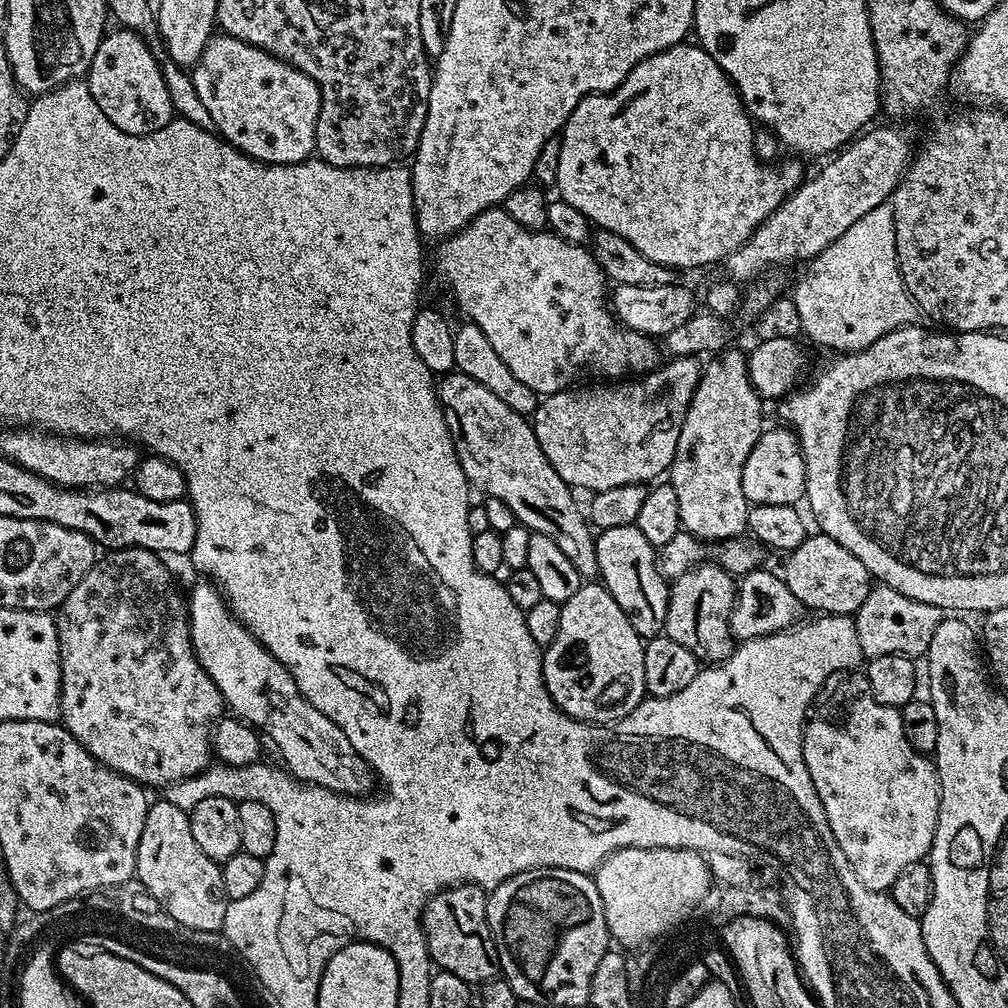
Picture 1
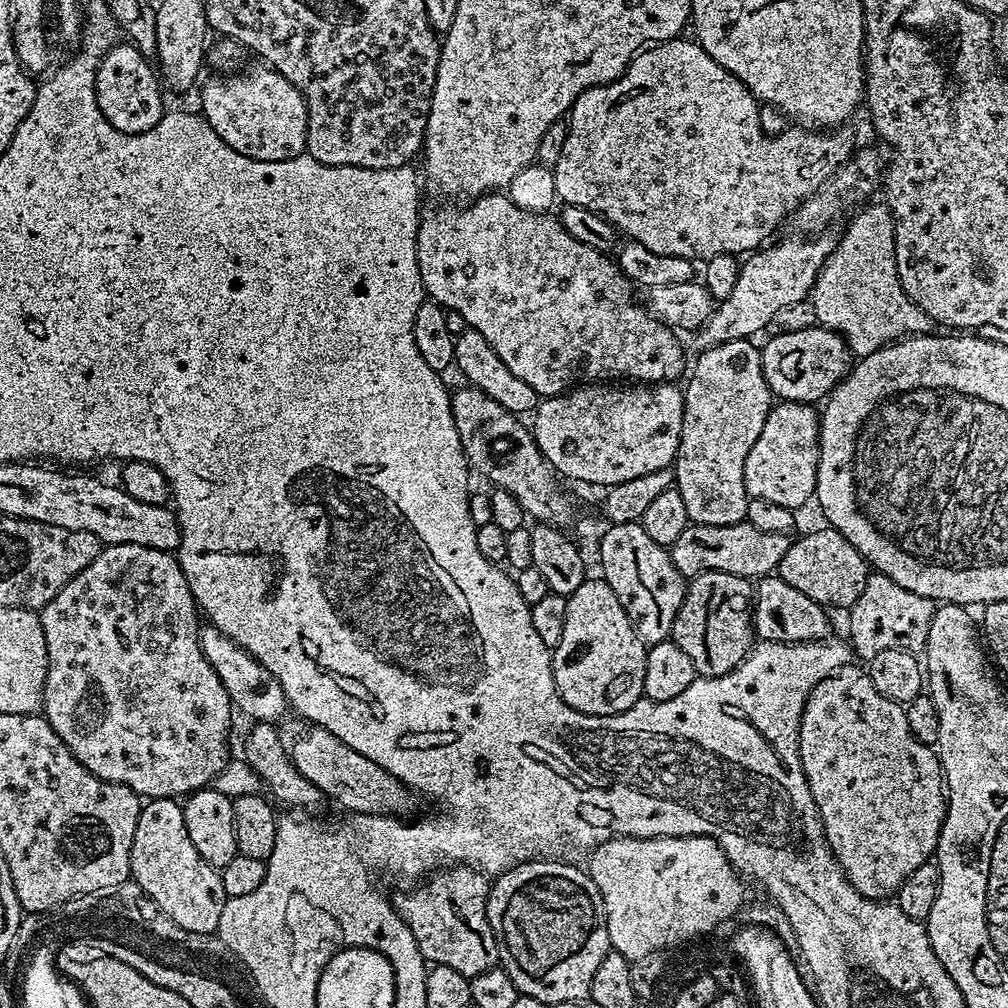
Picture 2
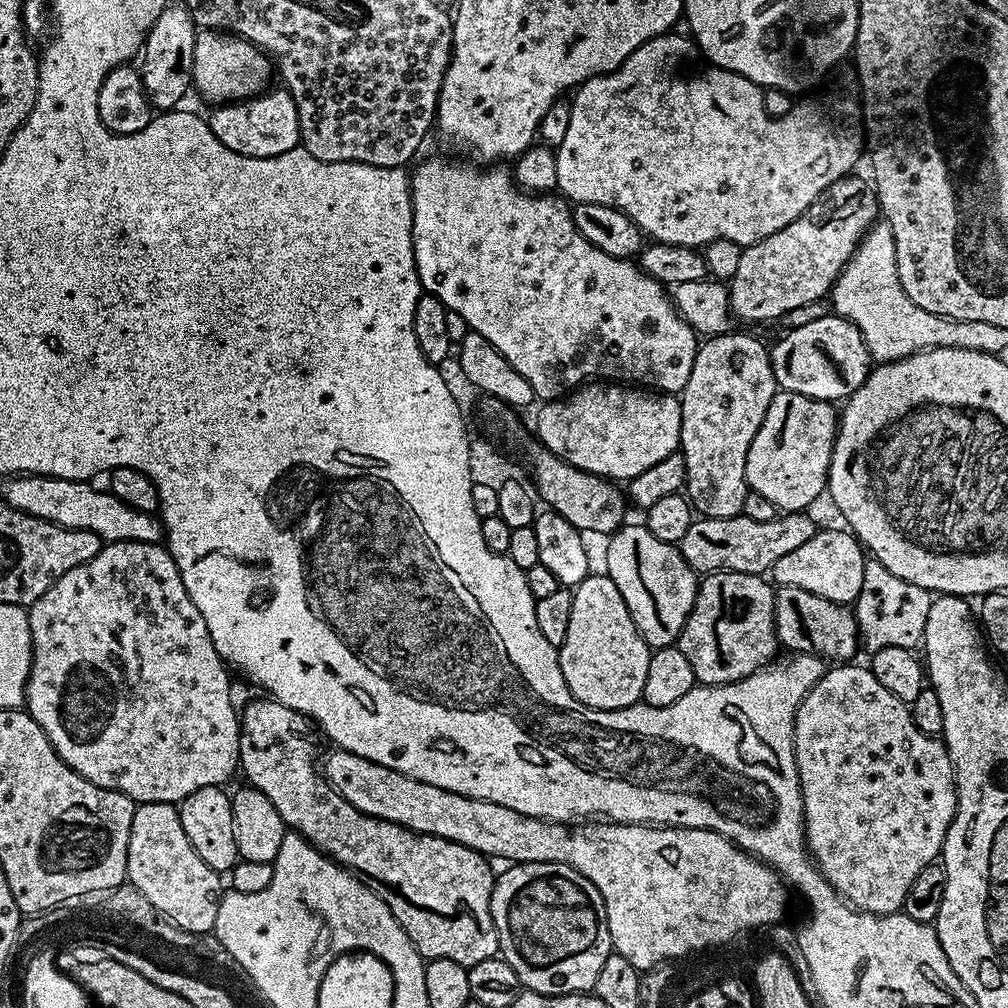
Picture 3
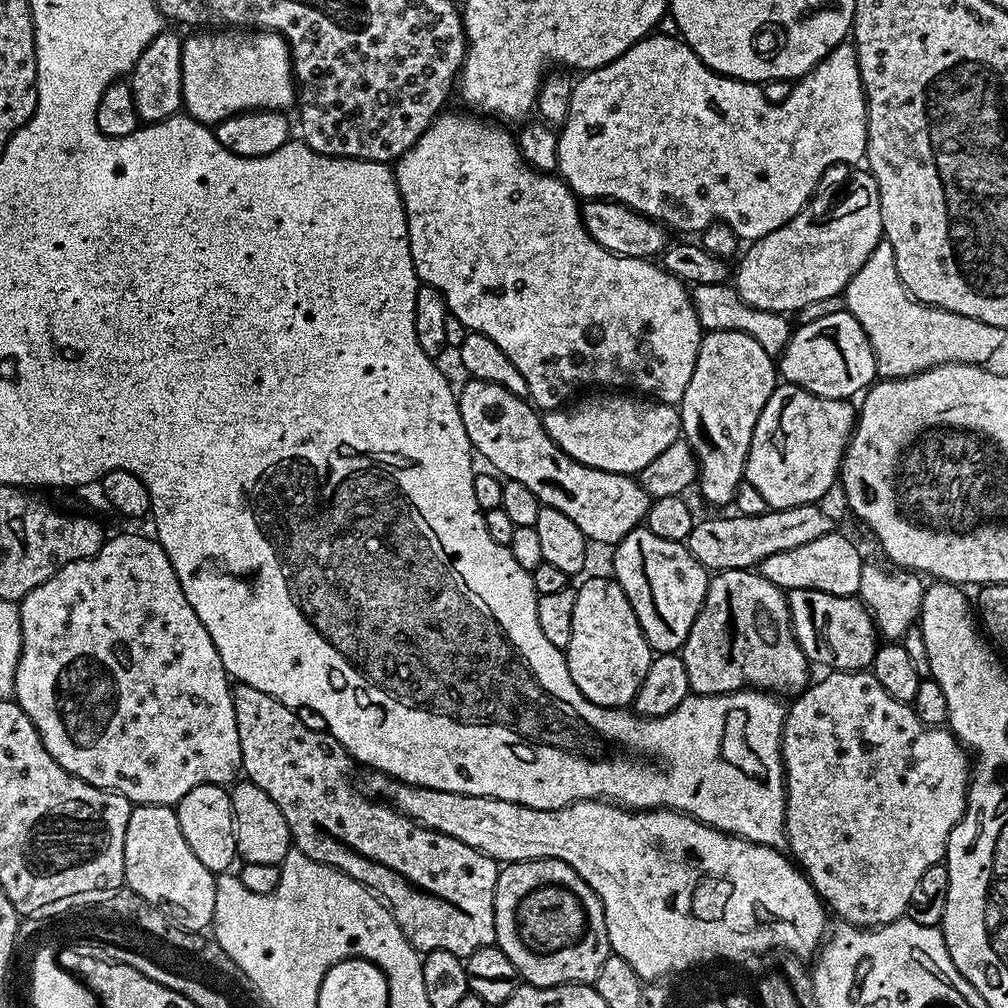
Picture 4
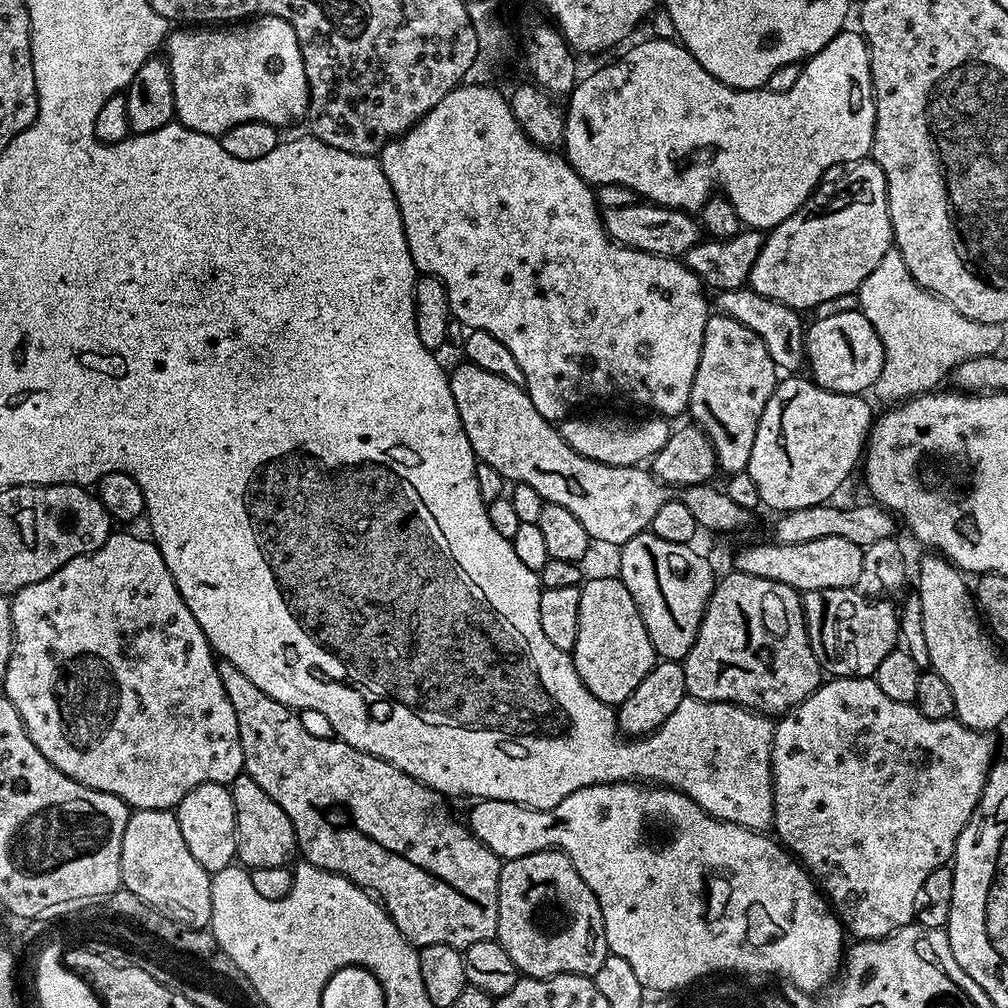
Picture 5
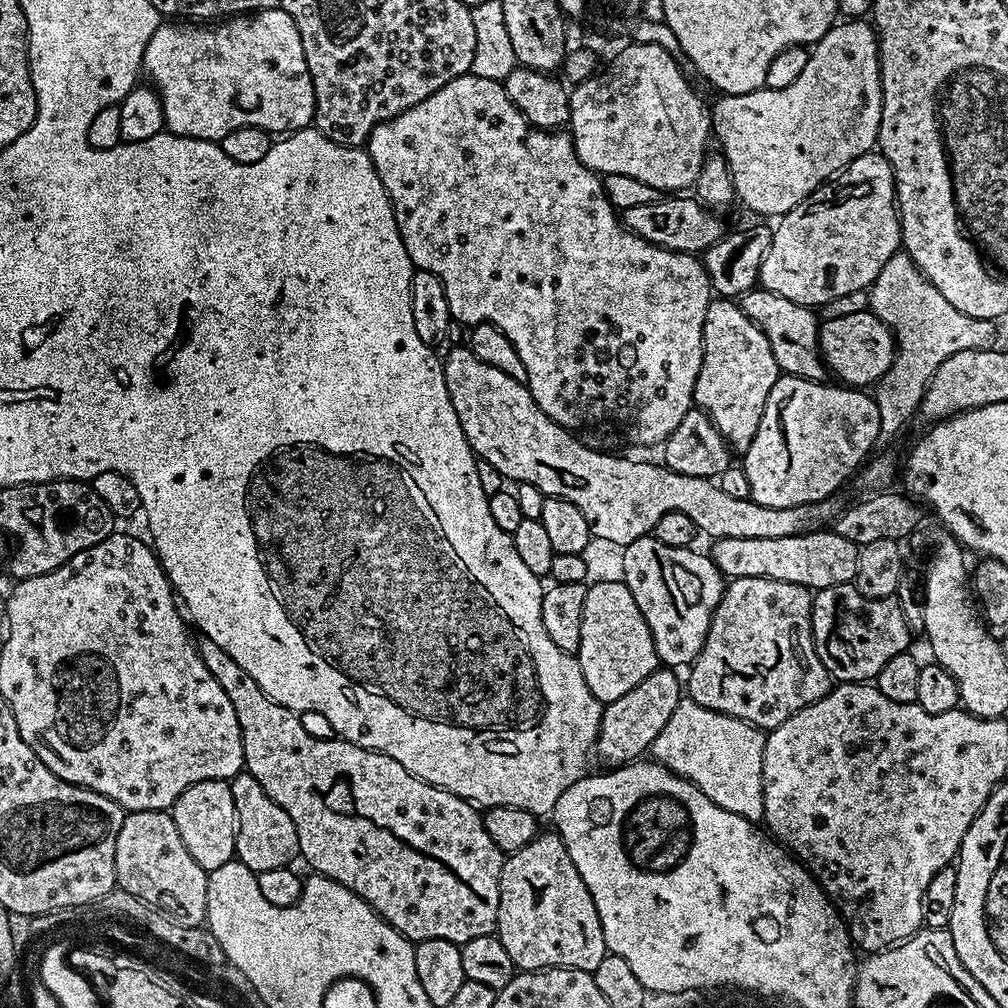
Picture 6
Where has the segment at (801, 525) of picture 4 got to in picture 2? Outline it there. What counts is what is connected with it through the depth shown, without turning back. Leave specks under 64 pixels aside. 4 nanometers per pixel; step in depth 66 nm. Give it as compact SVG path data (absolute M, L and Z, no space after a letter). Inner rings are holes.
M689 523L686 530L670 549L674 566L685 578L699 576L701 572L725 572L735 576L759 578L771 576L777 571L790 543L788 536L769 534L758 530L750 523L731 524L730 526L702 526Z

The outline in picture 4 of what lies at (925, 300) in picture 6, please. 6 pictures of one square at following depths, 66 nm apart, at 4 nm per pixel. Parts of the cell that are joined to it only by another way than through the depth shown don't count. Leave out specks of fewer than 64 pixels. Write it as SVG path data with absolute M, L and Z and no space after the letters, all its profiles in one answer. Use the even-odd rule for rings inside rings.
M882 242L866 258L862 270L854 274L842 293L846 310L866 330L876 359L876 375L885 380L897 380L936 368L939 364L987 365L1004 344L1005 329L978 322L962 314L931 308L915 300L902 286L894 262L894 246Z

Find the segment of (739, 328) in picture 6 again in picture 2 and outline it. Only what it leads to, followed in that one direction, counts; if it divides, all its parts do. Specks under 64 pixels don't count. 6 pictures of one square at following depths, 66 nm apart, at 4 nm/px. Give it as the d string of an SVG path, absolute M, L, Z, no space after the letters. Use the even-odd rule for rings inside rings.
M751 339L731 340L730 342L722 342L722 346L714 346L710 350L699 353L695 357L696 365L691 365L690 371L687 373L686 381L688 385L683 385L684 393L684 413L682 414L682 434L680 435L680 445L676 451L674 461L674 487L678 490L678 494L682 494L682 503L686 505L686 514L689 521L693 524L701 524L702 526L730 526L731 524L745 523L748 514L748 501L750 499L746 490L746 482L744 481L744 467L746 466L746 454L750 454L750 446L754 446L754 442L758 442L758 434L762 434L762 426L768 417L768 411L771 410L774 403L774 397L770 386L766 382L766 378L762 374L762 358L760 357L760 348L757 347Z

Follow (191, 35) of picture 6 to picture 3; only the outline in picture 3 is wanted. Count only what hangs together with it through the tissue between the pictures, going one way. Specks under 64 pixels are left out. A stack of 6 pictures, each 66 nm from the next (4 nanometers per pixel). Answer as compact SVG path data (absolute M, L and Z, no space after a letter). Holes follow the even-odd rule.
M223 30L197 31L192 63L192 88L200 91L201 98L209 100L209 105L219 106L237 100L250 100L254 96L261 95L269 87L268 79L271 76L274 76L274 65L268 53L263 52L256 44Z

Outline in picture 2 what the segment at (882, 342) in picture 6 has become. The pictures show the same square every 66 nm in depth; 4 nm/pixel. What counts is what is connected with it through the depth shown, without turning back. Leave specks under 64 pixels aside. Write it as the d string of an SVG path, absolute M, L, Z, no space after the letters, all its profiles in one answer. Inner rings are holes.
M823 326L796 328L793 332L780 332L769 338L760 348L762 374L770 386L773 397L783 402L793 400L799 404L815 405L832 395L854 367L854 352L849 341L839 331Z

